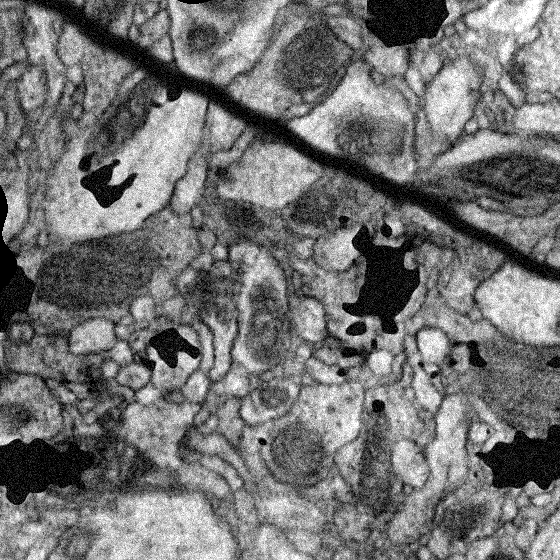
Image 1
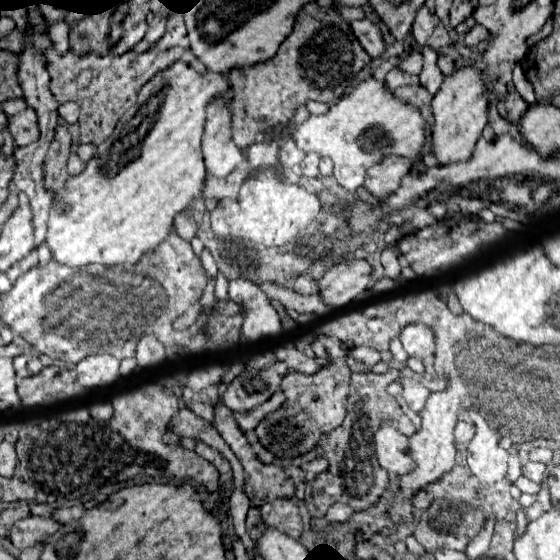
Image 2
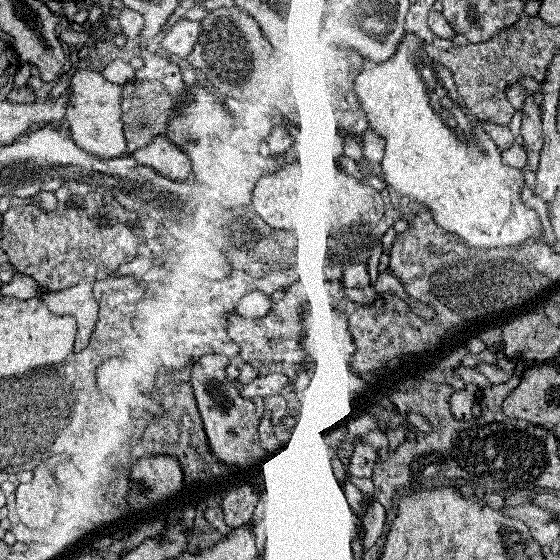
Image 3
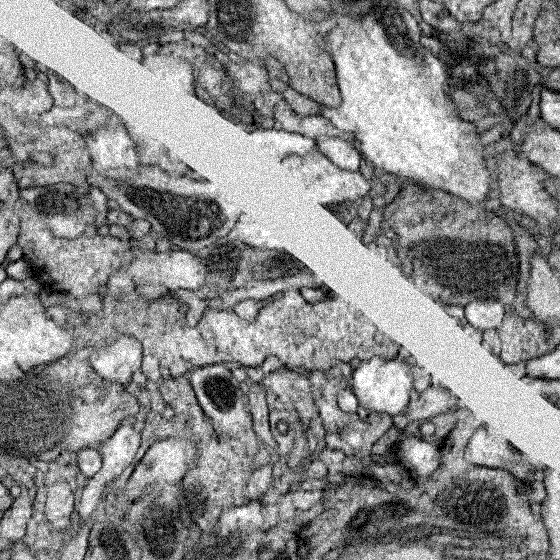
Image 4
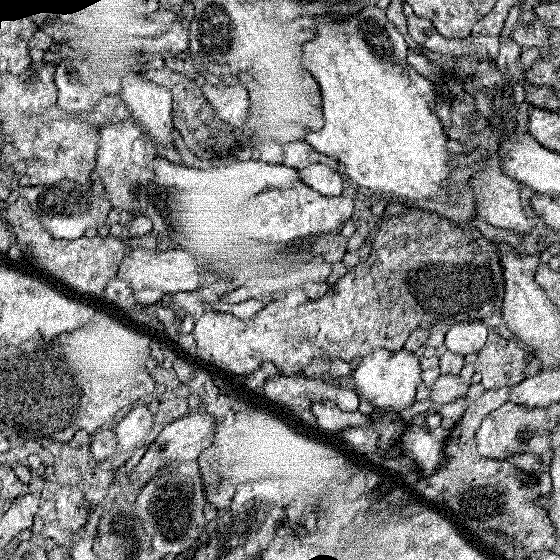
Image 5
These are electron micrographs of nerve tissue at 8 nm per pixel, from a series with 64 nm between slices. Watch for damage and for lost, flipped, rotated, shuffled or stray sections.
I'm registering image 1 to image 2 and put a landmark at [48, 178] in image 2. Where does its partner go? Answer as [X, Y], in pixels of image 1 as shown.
[52, 146]

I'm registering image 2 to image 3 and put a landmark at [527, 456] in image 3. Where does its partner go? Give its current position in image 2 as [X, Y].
[47, 464]

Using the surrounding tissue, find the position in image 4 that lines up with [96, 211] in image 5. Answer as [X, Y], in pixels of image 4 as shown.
[94, 213]

